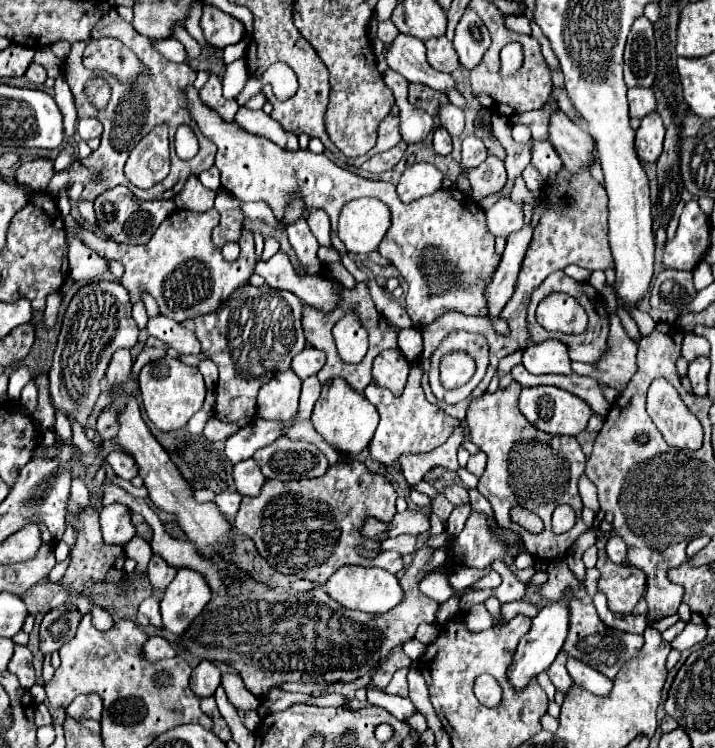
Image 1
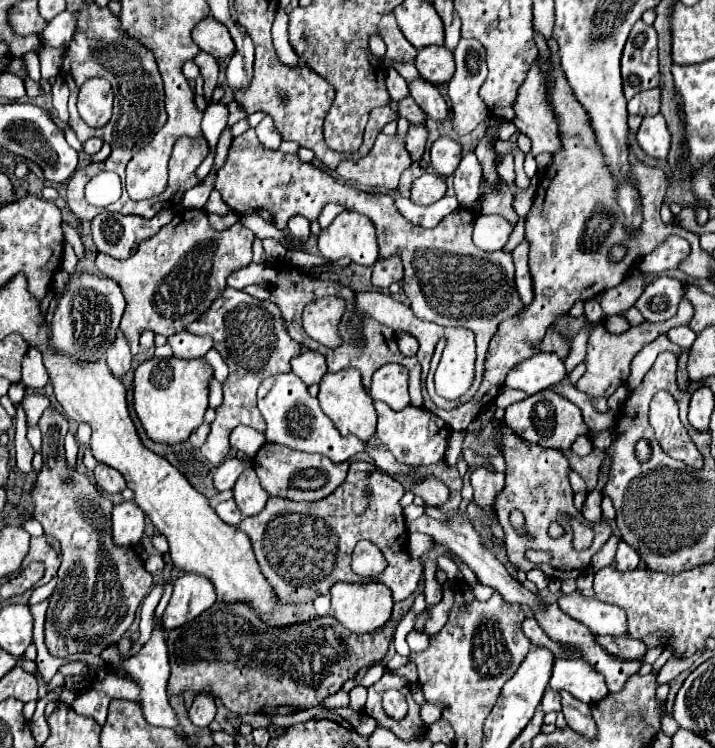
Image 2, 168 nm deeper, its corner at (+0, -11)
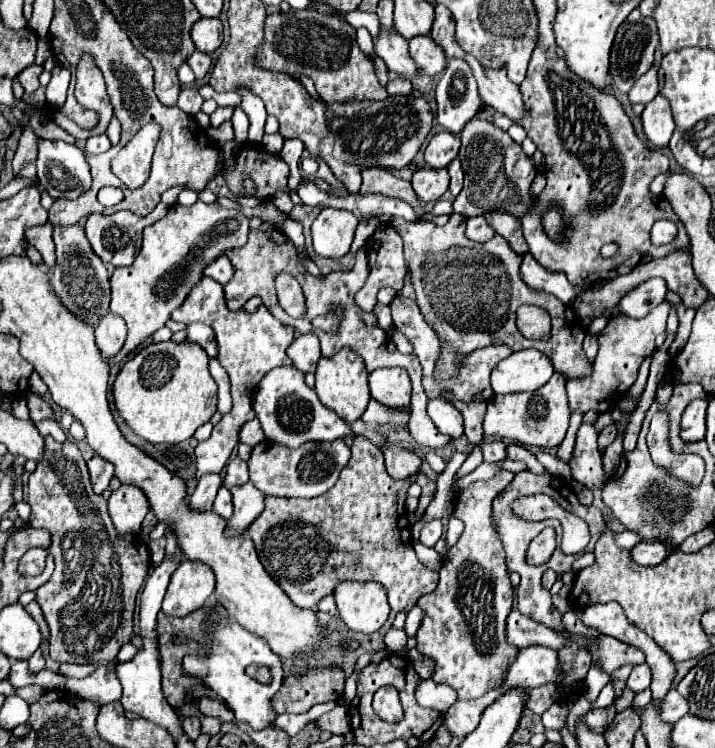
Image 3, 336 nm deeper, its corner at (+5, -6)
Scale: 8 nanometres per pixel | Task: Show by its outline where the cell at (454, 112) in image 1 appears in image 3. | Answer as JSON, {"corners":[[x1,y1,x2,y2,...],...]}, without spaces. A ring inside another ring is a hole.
{"corners":[[379,28,379,36,373,40,373,48,375,54,385,60,389,70,401,74,407,80,417,74,417,66,407,52,407,40,399,32]]}

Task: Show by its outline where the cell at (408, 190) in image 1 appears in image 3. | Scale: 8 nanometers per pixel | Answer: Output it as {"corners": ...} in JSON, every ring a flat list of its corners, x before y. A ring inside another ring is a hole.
{"corners":[[421,168,413,174,413,190,423,202,437,202,449,188,449,174,445,168]]}

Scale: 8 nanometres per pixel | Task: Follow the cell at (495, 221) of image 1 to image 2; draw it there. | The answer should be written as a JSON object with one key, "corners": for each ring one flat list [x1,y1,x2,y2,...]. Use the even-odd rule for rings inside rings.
{"corners":[[478,215,474,225,474,243,482,251,500,251,508,243,512,231,512,223,500,215]]}

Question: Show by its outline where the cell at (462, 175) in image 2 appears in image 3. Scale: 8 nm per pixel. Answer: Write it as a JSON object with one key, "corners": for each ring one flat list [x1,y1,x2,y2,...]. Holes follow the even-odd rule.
{"corners":[[455,158,455,160,447,166,447,170,449,170,449,176,451,176,449,192,451,192,453,196,457,196,457,194,461,192,461,188,463,188,463,168,461,168,461,162]]}

